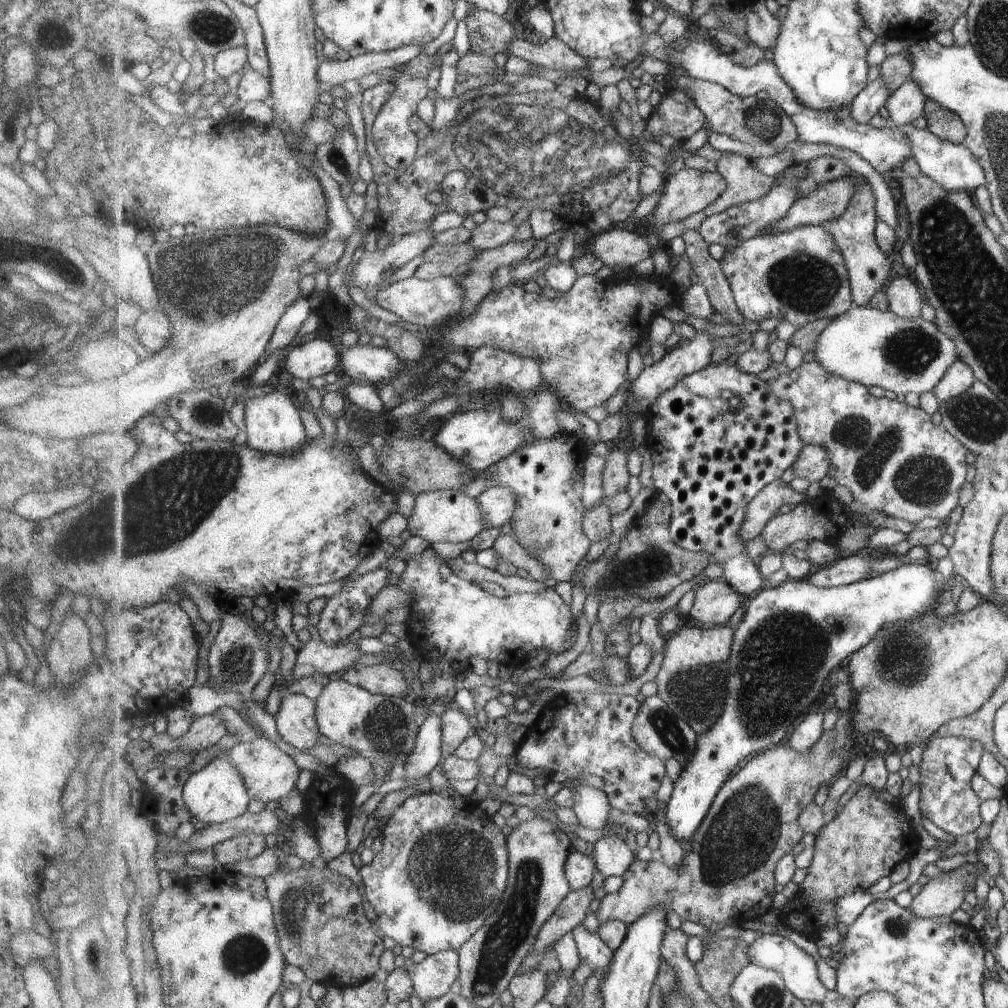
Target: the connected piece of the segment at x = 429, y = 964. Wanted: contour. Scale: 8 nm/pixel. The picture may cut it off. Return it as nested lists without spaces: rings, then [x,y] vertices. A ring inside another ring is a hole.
[[[446,950],[428,955],[409,970],[418,998],[424,1003],[443,998],[460,978],[458,950]]]

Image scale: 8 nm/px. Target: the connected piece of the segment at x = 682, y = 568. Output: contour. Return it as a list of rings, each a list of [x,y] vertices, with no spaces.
[[[657,492],[647,507],[645,514],[639,516],[637,526],[630,528],[630,532],[619,542],[619,552],[615,556],[607,556],[607,551],[595,562],[587,564],[581,560],[573,572],[573,578],[568,582],[583,584],[585,594],[599,597],[602,602],[613,603],[623,595],[635,595],[643,602],[663,598],[675,590],[675,586],[683,584],[699,576],[711,564],[713,556],[709,552],[691,552],[675,544],[666,523],[671,520],[673,506],[665,493]]]

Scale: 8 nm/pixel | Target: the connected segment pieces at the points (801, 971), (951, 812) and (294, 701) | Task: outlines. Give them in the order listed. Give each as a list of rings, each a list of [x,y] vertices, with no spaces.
[[[764,934],[754,943],[751,943],[749,956],[751,963],[757,966],[763,966],[763,968],[769,968],[771,970],[779,970],[787,982],[787,988],[795,997],[801,1000],[806,1002],[813,1001],[821,1006],[823,1002],[833,997],[831,991],[825,988],[825,984],[819,978],[819,970],[817,970],[817,962],[815,962],[813,954],[809,954],[804,947],[795,944],[789,938],[784,938],[779,934]]]
[[[936,734],[923,746],[922,760],[917,766],[920,778],[916,795],[921,799],[922,814],[946,833],[963,836],[981,826],[983,800],[973,790],[971,780],[978,773],[985,753],[982,742],[959,736]]]
[[[297,692],[282,695],[274,717],[286,748],[311,750],[319,744],[321,730],[317,724],[316,700]]]

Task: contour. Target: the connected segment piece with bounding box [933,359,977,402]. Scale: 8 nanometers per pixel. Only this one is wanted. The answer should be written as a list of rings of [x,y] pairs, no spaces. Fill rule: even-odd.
[[[959,359],[957,362],[953,362],[953,366],[934,388],[933,393],[939,402],[947,402],[947,400],[953,400],[953,398],[965,394],[965,391],[969,390],[976,381],[973,369]]]

